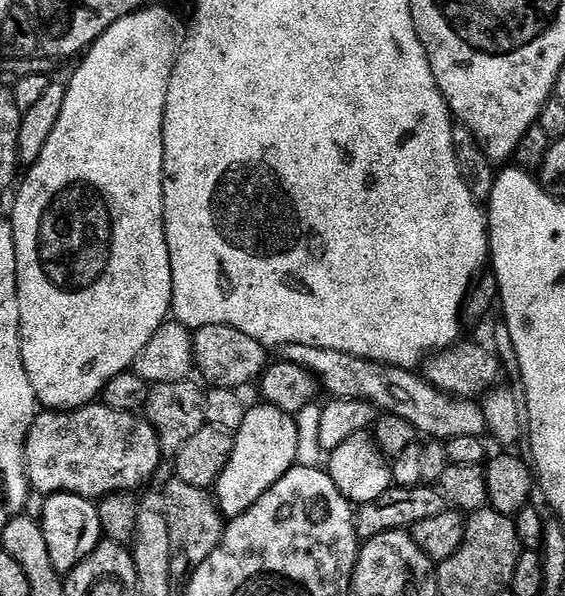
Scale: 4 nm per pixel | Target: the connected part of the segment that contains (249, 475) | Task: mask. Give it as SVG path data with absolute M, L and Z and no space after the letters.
M259 404L251 405L244 416L244 424L233 435L231 460L219 474L216 483L216 501L227 519L243 514L276 480L280 480L299 461L298 426L295 415L280 408Z

